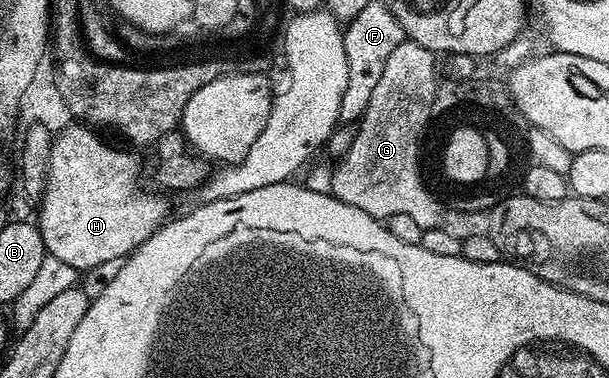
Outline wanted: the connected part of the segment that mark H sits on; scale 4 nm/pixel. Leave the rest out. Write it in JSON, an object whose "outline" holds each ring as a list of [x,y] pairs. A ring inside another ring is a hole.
{"outline":[[[77,122],[54,135],[49,154],[49,177],[39,201],[39,227],[46,253],[68,262],[75,270],[97,268],[112,260],[124,261],[144,240],[151,238],[170,215],[164,195],[145,191],[142,185],[142,161],[137,161],[129,152],[120,152],[104,144],[96,135],[100,136],[92,127]]]}

